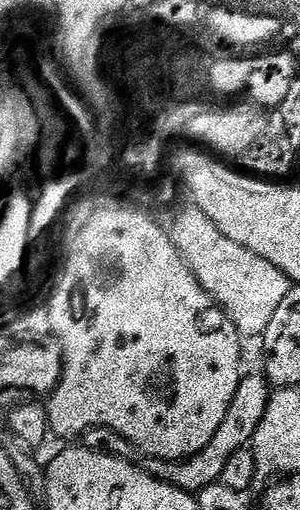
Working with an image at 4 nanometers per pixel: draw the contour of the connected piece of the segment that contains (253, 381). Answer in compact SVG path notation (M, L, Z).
M243 375L236 394L228 406L228 414L224 414L224 422L220 422L220 430L216 430L216 434L212 434L212 442L208 442L208 446L204 446L204 450L200 450L195 456L186 456L183 460L163 460L155 463L153 465L155 468L152 468L153 475L157 476L159 480L165 480L166 483L191 494L202 492L204 486L219 483L228 458L232 458L232 454L236 454L236 450L247 447L253 441L256 430L264 418L264 410L268 410L271 391L272 385L265 375Z

